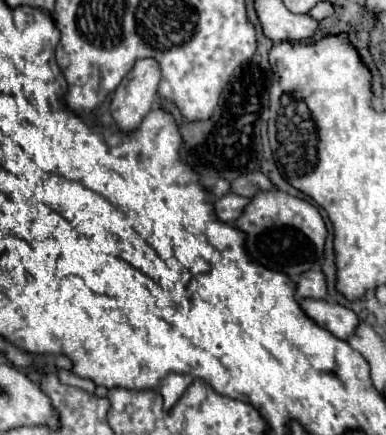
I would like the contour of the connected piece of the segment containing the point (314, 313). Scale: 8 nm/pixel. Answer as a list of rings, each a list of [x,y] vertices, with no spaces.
[[[303,300],[301,308],[321,328],[329,330],[341,340],[349,340],[359,328],[359,316],[341,304],[329,304],[325,300]]]

